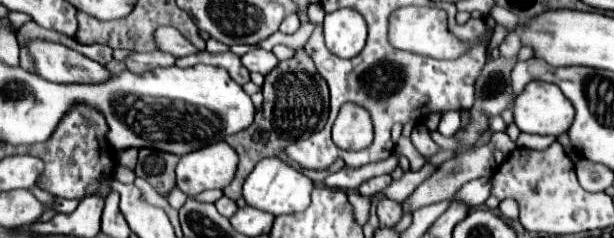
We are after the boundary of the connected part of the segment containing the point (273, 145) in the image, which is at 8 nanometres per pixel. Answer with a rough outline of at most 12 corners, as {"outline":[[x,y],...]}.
{"outline":[[306,49],[266,75],[224,195],[238,201],[254,165],[320,131],[330,95]]}

